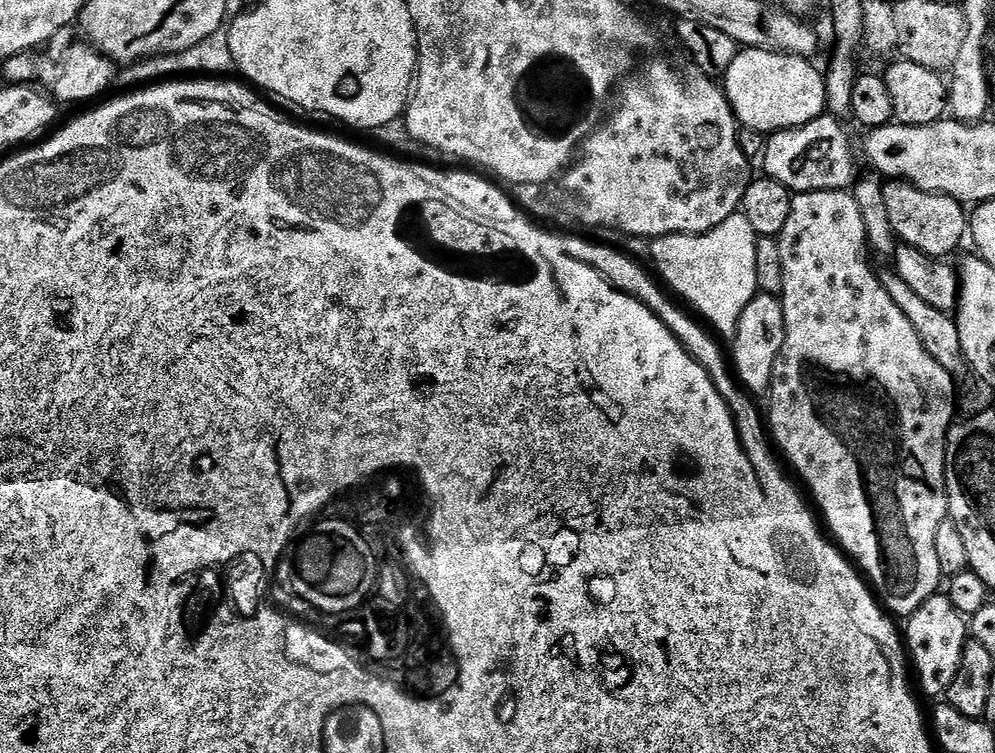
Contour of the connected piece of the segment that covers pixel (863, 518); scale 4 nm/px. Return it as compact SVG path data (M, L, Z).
M851 191L802 192L793 195L790 218L786 218L786 226L778 239L784 267L782 276L784 341L782 350L774 362L770 389L772 405L768 408L768 416L766 412L771 439L773 441L776 439L780 443L780 448L788 455L789 462L800 471L801 478L808 483L813 498L820 503L820 508L824 511L823 523L825 525L828 523L832 527L831 535L835 543L855 561L859 571L867 579L868 576L872 579L871 587L882 601L883 607L889 613L897 612L901 618L907 618L914 610L918 610L918 606L922 606L922 602L937 595L939 588L936 587L942 584L938 553L934 550L934 538L938 534L938 526L942 526L942 522L949 519L948 487L944 477L944 449L948 443L948 430L954 423L952 415L958 412L957 381L930 356L926 346L923 345L922 338L910 324L910 319L906 318L902 310L891 301L882 286L877 270L868 265L870 249L866 238L866 226L862 222L862 210L858 210L858 202Z

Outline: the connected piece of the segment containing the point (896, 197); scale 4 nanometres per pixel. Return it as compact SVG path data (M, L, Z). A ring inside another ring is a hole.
M895 178L885 183L884 197L886 210L890 214L890 226L896 232L896 239L900 244L914 246L914 250L922 250L922 254L927 256L948 258L966 240L970 216L965 205L959 204L954 198L915 188L905 180Z

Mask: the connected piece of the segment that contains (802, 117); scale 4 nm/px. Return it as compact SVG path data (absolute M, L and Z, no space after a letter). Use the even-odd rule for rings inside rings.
M745 48L734 58L730 70L722 77L724 95L732 112L743 127L763 134L781 132L787 128L806 126L825 115L826 86L824 72L812 65L811 59L771 52L761 48Z

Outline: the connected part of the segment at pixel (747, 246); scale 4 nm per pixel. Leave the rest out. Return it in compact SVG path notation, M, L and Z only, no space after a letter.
M742 214L726 218L722 226L714 226L701 236L657 236L651 241L652 260L660 271L660 276L681 296L689 300L722 335L735 337L742 310L758 295L758 237L754 226Z

